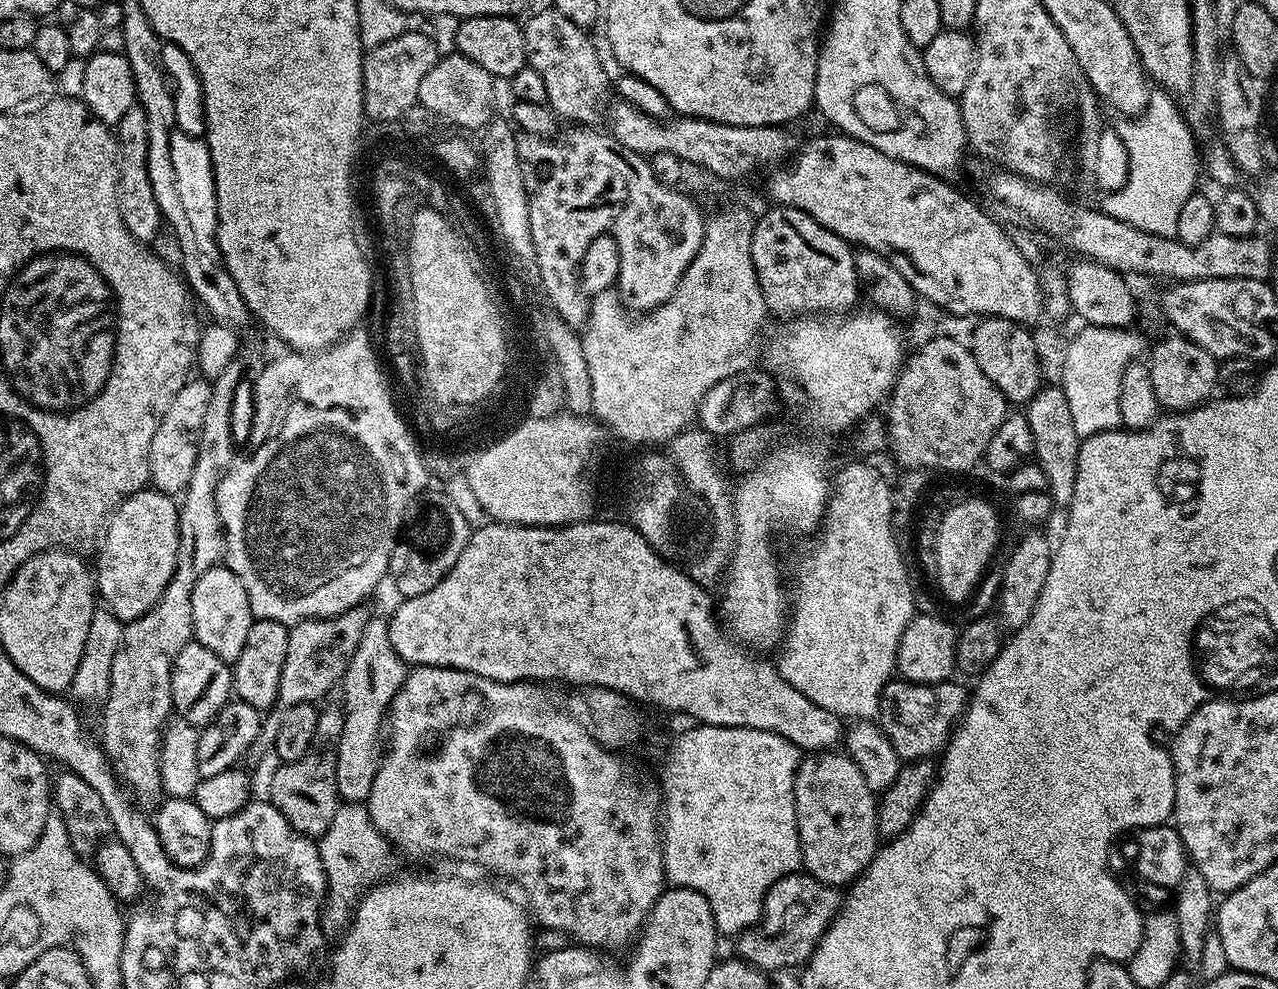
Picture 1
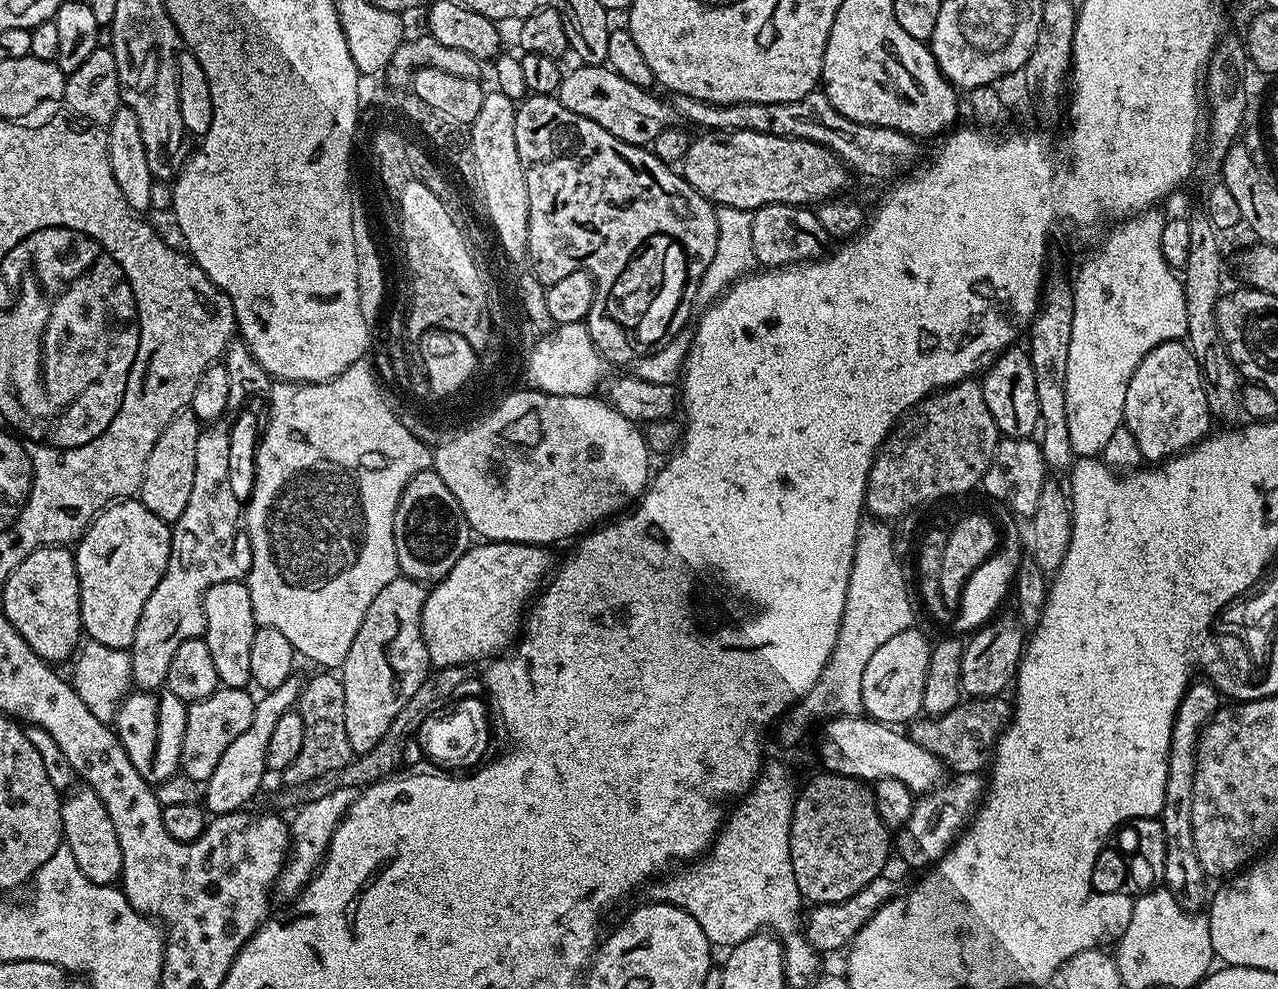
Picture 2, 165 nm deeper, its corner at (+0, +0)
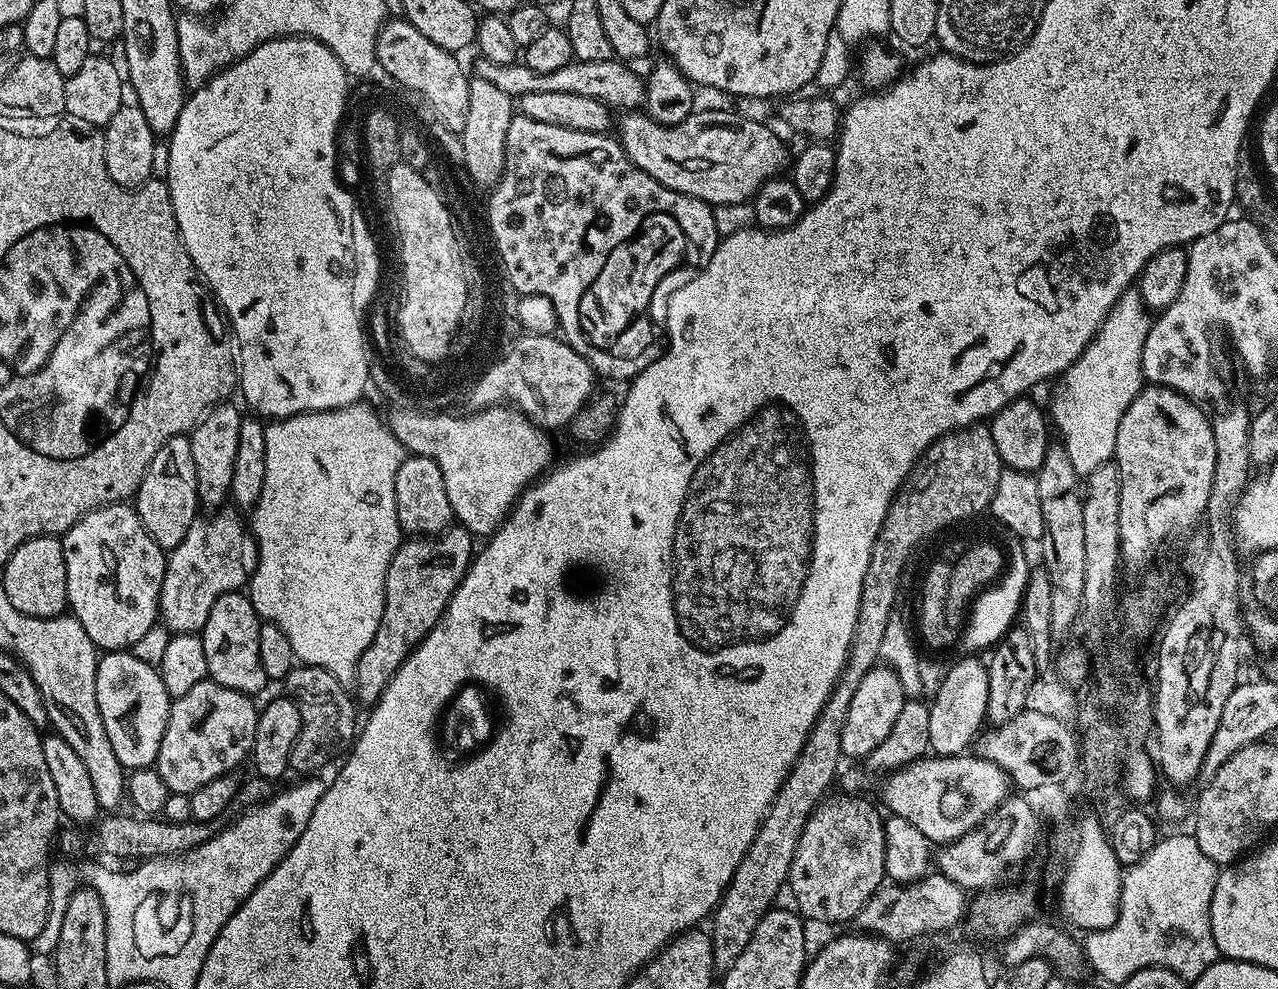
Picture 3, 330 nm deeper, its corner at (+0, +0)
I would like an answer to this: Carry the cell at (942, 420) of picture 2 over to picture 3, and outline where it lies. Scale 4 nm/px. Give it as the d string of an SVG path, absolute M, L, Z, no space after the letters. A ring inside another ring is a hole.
M977 422L956 432L947 432L934 441L920 455L920 461L913 468L911 476L897 492L870 554L870 566L862 584L858 626L848 651L848 665L842 670L832 697L822 706L822 714L818 714L802 746L802 754L784 779L770 810L760 823L758 834L754 834L754 842L750 842L750 850L734 870L732 883L711 917L710 935L717 973L728 972L730 966L738 962L742 950L750 946L750 938L754 938L754 930L758 930L758 922L762 922L764 915L777 903L776 895L780 887L783 889L787 885L790 862L794 862L798 838L802 838L806 822L821 800L829 795L828 787L835 780L837 783L841 771L840 760L844 756L842 726L846 726L846 714L850 714L850 698L854 698L854 690L858 690L862 678L866 678L868 671L877 667L880 660L886 622L890 622L897 611L896 595L903 567L916 556L916 547L927 536L959 520L968 520L979 512L987 513L994 498L994 490L998 490L1001 471L1000 455L998 446L994 446L992 429L987 423Z

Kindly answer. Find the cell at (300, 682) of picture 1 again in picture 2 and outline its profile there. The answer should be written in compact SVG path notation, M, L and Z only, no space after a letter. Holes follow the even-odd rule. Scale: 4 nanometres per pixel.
M293 674L286 682L282 682L282 686L278 686L278 690L264 692L262 698L256 700L254 718L250 726L243 734L238 734L234 742L230 742L230 747L222 754L214 774L210 774L210 778L203 785L202 804L212 816L225 816L231 812L241 811L261 791L263 776L268 770L266 746L270 742L270 734L278 718L282 718L282 714L293 711L297 707L301 687L301 677Z

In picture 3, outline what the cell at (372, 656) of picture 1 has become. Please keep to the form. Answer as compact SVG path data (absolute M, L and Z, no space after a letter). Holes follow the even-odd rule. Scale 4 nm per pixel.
M449 526L439 536L408 538L401 543L386 574L384 609L378 634L374 634L374 642L370 642L358 662L354 696L361 705L371 706L380 699L388 680L394 678L396 671L404 665L404 659L444 616L454 590L468 573L468 566L474 559L472 543L472 533L463 526Z

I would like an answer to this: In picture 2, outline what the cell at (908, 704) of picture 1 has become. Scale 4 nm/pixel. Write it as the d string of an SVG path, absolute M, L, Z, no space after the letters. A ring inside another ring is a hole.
M1003 695L968 698L941 716L917 718L910 724L911 738L922 746L922 750L930 750L930 754L934 754L934 758L938 758L945 769L953 773L983 773L992 763L996 740L1012 719L1012 704L1004 699Z

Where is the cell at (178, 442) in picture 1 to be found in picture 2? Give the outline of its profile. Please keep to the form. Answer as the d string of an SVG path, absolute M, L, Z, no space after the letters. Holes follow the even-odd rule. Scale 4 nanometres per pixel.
M180 410L169 421L166 430L158 434L158 442L154 442L150 458L146 458L144 481L138 493L140 503L150 510L150 514L158 514L158 518L175 522L182 510L186 510L186 502L190 502L190 489L194 487L194 458L201 427L201 421L192 411Z

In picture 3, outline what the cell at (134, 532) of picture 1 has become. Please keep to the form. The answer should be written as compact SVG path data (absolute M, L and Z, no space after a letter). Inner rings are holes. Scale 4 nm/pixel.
M121 502L119 504L107 504L105 508L96 507L93 512L87 512L75 526L67 529L62 536L64 557L66 558L68 608L70 609L71 615L75 616L78 622L82 622L82 630L86 630L86 634L90 634L90 642L94 642L97 649L107 650L109 652L131 649L132 645L138 642L157 623L160 610L160 591L162 590L162 582L164 581L164 566L166 563L165 549L160 548L158 542L154 542L154 538L150 538L150 534L144 529L142 522L138 518L135 507L128 505L127 508L126 504Z

